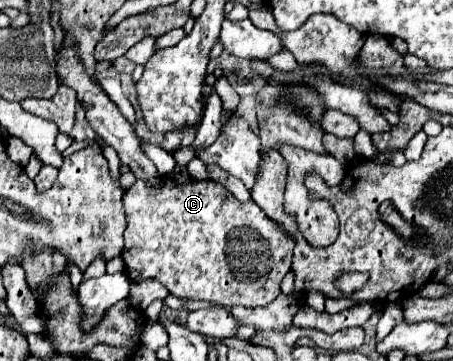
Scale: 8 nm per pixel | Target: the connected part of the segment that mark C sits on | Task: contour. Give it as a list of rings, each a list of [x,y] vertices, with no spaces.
[[[137,180],[125,192],[123,206],[127,214],[127,230],[121,260],[131,282],[153,278],[177,298],[207,300],[225,308],[267,306],[279,296],[279,284],[291,268],[295,242],[273,220],[267,220],[253,200],[237,202],[225,186],[213,180],[191,180],[187,184],[163,180],[161,188],[147,188]]]

